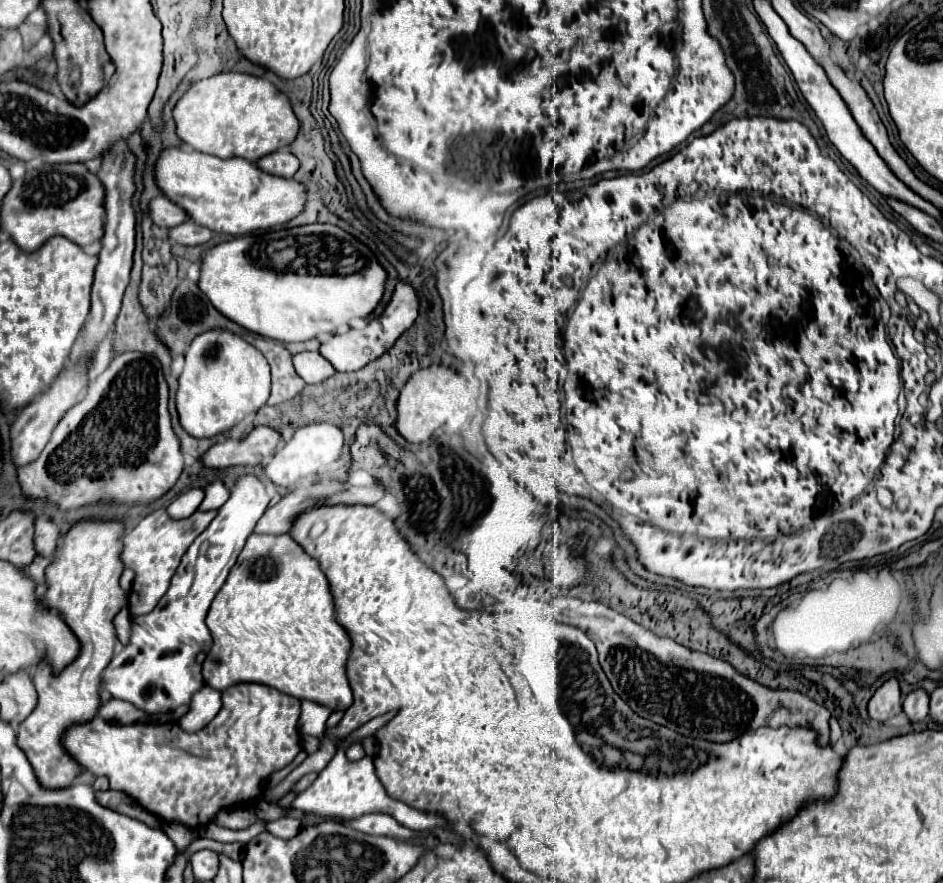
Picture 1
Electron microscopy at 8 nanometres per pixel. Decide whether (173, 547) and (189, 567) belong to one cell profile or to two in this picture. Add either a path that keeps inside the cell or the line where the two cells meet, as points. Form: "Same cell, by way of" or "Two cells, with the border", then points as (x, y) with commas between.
Two cells, with the border (162, 596), (168, 591), (171, 579), (174, 577), (178, 566), (180, 566), (182, 556), (188, 551), (192, 542), (208, 527)

